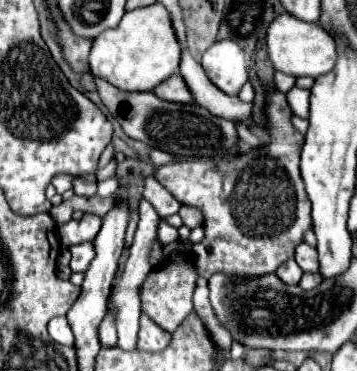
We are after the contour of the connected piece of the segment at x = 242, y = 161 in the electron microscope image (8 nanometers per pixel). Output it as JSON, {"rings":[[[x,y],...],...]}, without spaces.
{"rings":[[[273,90],[265,96],[265,118],[267,118],[267,132],[271,142],[267,146],[239,152],[235,156],[221,158],[219,162],[177,162],[159,166],[155,170],[155,178],[185,206],[195,206],[203,214],[203,228],[205,238],[201,244],[195,244],[191,248],[191,254],[195,256],[195,268],[199,276],[209,278],[215,272],[225,272],[231,276],[263,276],[275,272],[285,260],[293,258],[295,246],[303,240],[305,230],[313,228],[311,222],[311,202],[305,192],[303,178],[299,174],[299,154],[305,136],[299,134],[291,124],[291,108],[287,104],[287,98],[283,92]]]}

